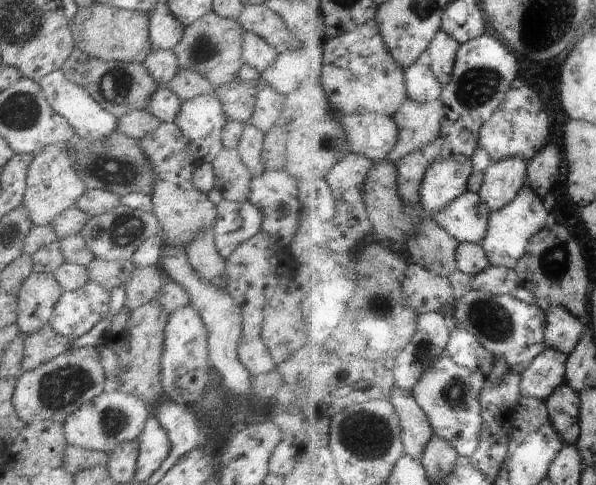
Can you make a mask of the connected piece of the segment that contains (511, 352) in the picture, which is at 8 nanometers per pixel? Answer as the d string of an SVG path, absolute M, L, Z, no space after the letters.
M469 292L457 298L457 324L481 338L481 344L493 354L505 354L511 369L526 371L541 352L547 351L547 314L538 305L531 305L514 295L495 295L487 292Z

